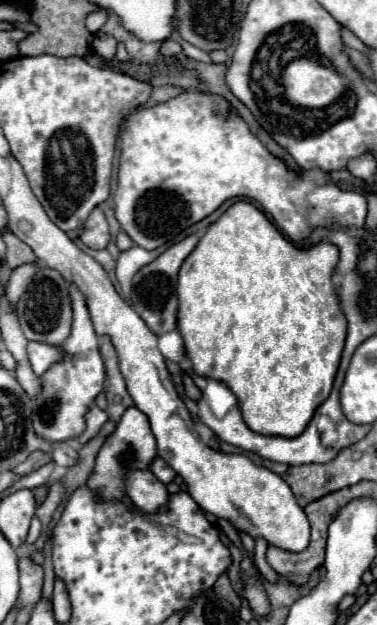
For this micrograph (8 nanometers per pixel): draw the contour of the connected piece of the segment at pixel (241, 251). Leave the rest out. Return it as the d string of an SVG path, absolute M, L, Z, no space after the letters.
M237 201L207 229L181 265L177 325L193 371L227 383L239 401L243 421L255 433L297 437L331 393L347 337L347 319L333 285L337 261L337 245L319 241L309 249L297 249L261 209L249 201Z

